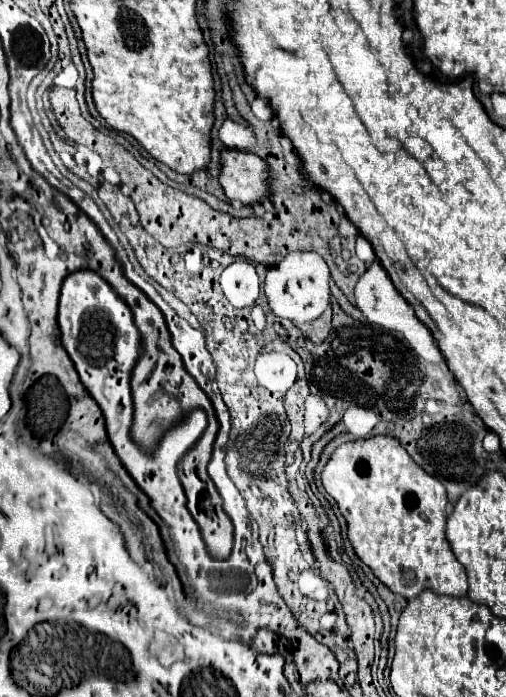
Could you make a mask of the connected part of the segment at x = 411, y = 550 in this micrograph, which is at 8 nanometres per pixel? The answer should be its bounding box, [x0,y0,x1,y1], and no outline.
[320,435,468,601]

